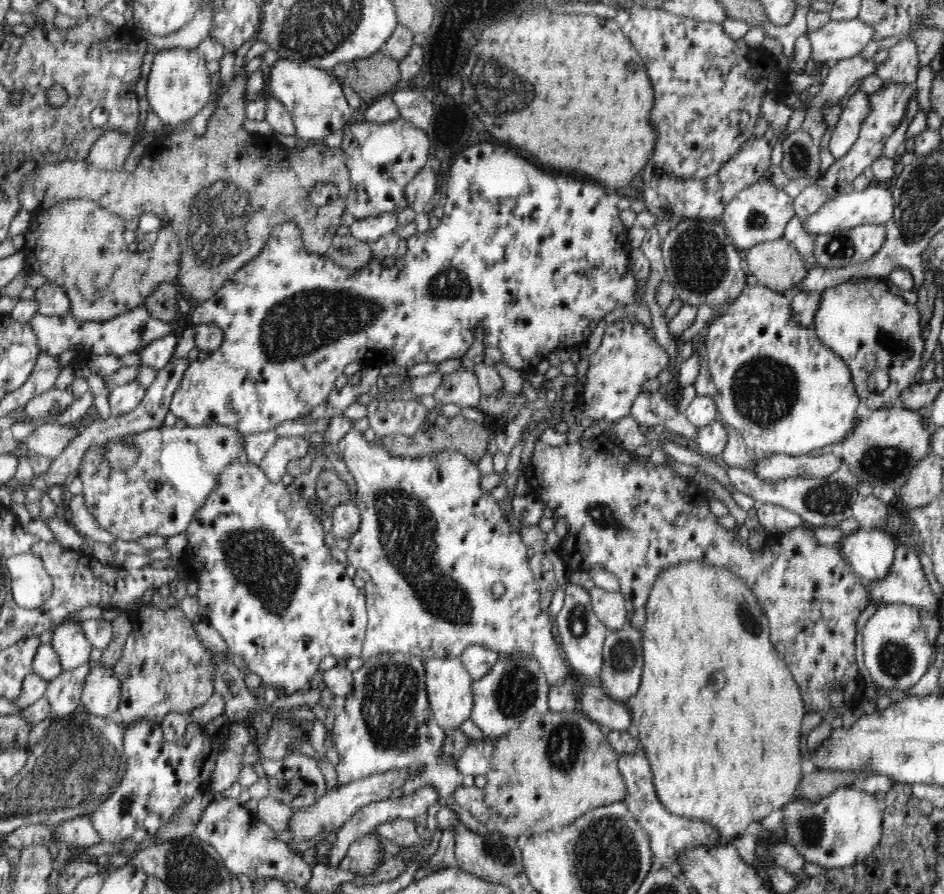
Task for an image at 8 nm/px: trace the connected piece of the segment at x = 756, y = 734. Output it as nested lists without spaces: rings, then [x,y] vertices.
[[[697,560],[666,566],[658,574],[650,590],[646,602],[646,622],[641,627],[641,637],[644,657],[641,686],[636,695],[631,696],[624,704],[631,712],[633,730],[638,737],[640,749],[649,760],[656,794],[668,812],[711,824],[719,832],[719,838],[722,838],[720,844],[729,844],[732,838],[746,832],[750,824],[760,822],[772,810],[782,809],[788,804],[796,794],[796,786],[800,784],[804,771],[808,770],[800,755],[800,724],[806,710],[798,684],[786,661],[778,654],[770,640],[768,617],[760,608],[754,593],[741,578],[723,566],[712,566]]]

